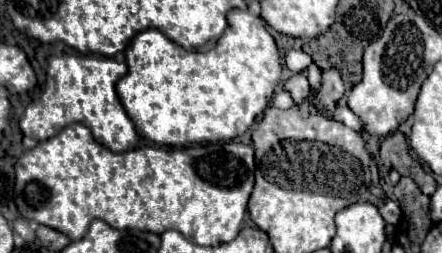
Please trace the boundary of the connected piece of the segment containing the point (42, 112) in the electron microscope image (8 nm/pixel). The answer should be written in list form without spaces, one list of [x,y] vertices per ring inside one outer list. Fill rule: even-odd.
[[[60,55],[48,61],[46,71],[46,89],[44,93],[32,101],[22,119],[20,129],[26,137],[36,141],[50,139],[60,133],[70,123],[84,123],[94,139],[108,147],[114,153],[130,151],[138,145],[138,133],[134,129],[132,119],[126,115],[118,93],[116,83],[126,75],[126,63],[118,63],[110,57],[96,57],[96,55]]]

